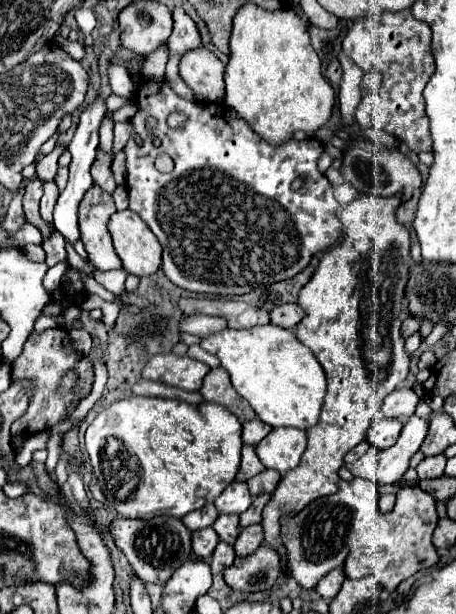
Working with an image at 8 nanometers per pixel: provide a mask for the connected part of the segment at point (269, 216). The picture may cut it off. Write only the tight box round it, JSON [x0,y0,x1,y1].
[125,59,341,295]

